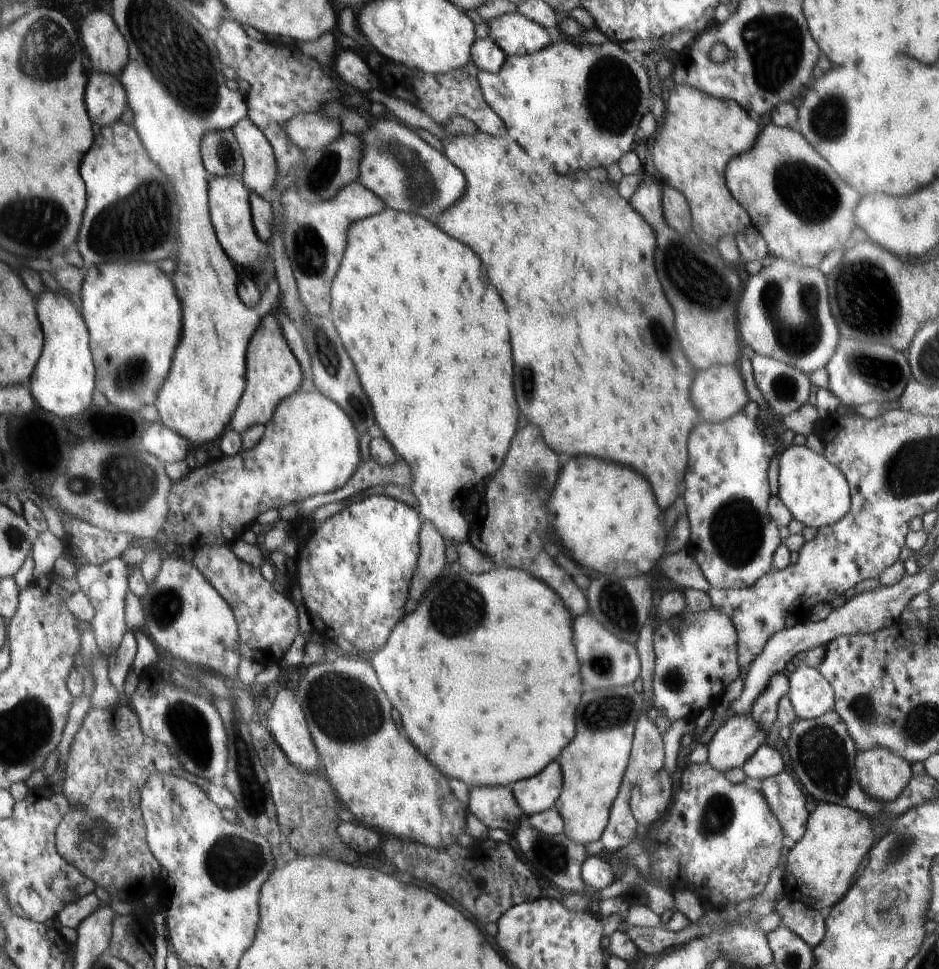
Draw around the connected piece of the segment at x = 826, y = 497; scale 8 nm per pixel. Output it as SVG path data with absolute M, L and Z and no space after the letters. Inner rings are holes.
M788 446L780 454L780 485L777 496L788 508L793 519L804 527L831 526L848 514L851 491L844 477L834 464L806 446Z

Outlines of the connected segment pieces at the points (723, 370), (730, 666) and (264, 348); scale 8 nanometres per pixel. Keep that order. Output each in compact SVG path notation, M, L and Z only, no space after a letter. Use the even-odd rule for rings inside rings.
M738 364L710 366L704 371L696 371L692 396L694 396L694 406L696 406L700 421L712 423L723 422L732 418L733 415L744 412L744 407L750 402Z
M708 608L694 614L684 614L682 630L676 632L668 622L654 628L653 650L656 668L652 678L652 707L656 714L666 716L668 720L684 718L692 721L712 702L712 676L726 672L728 676L738 676L738 634L732 618L728 618L718 608Z
M268 313L247 346L245 358L246 388L236 407L230 427L239 435L246 429L250 429L252 425L266 426L272 420L274 409L278 403L283 398L298 392L304 378L300 372L301 363L299 359L294 358L294 353L291 351L292 347L293 344L287 342L280 330L278 314Z

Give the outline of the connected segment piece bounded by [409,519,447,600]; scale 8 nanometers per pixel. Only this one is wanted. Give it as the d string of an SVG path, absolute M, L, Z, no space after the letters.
M421 521L419 530L420 558L418 568L420 572L414 574L414 586L409 589L409 598L418 600L422 598L424 590L434 582L434 578L440 576L440 572L447 566L444 537L440 531L430 522Z

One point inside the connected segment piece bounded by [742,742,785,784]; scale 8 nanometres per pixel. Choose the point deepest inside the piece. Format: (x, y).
(766, 762)

